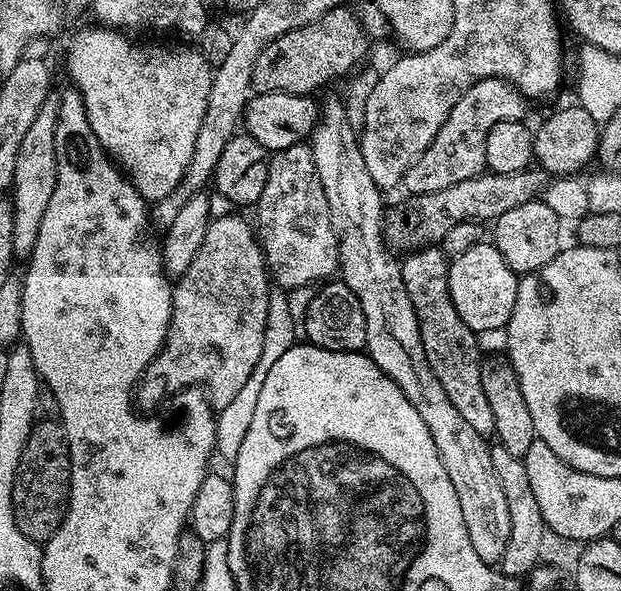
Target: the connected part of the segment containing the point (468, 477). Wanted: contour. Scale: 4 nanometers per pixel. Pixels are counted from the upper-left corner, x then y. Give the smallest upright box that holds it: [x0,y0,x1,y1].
[309,94,509,563]

